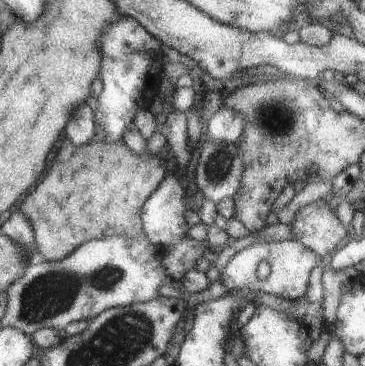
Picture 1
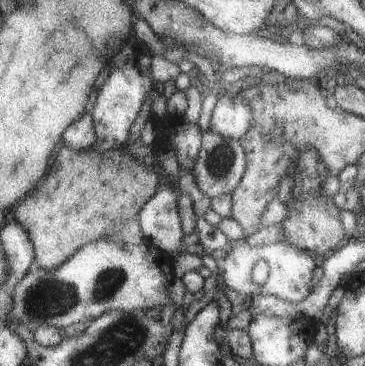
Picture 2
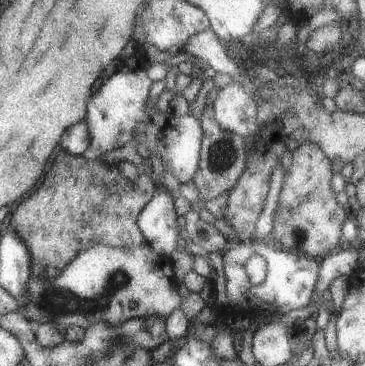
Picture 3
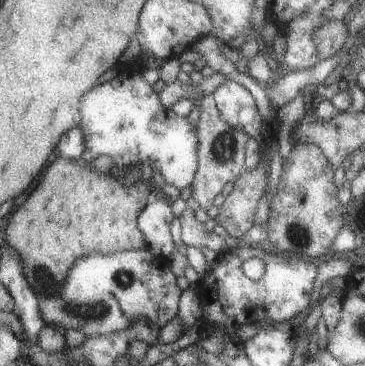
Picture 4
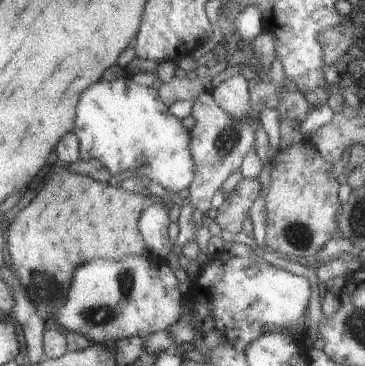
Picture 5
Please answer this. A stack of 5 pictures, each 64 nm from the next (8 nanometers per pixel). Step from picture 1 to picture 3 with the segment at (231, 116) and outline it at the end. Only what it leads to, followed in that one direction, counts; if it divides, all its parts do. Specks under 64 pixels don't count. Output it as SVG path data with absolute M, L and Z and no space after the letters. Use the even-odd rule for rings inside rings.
M233 82L229 86L219 88L213 106L215 106L215 120L223 126L223 130L239 134L243 138L255 132L257 106L243 86Z

